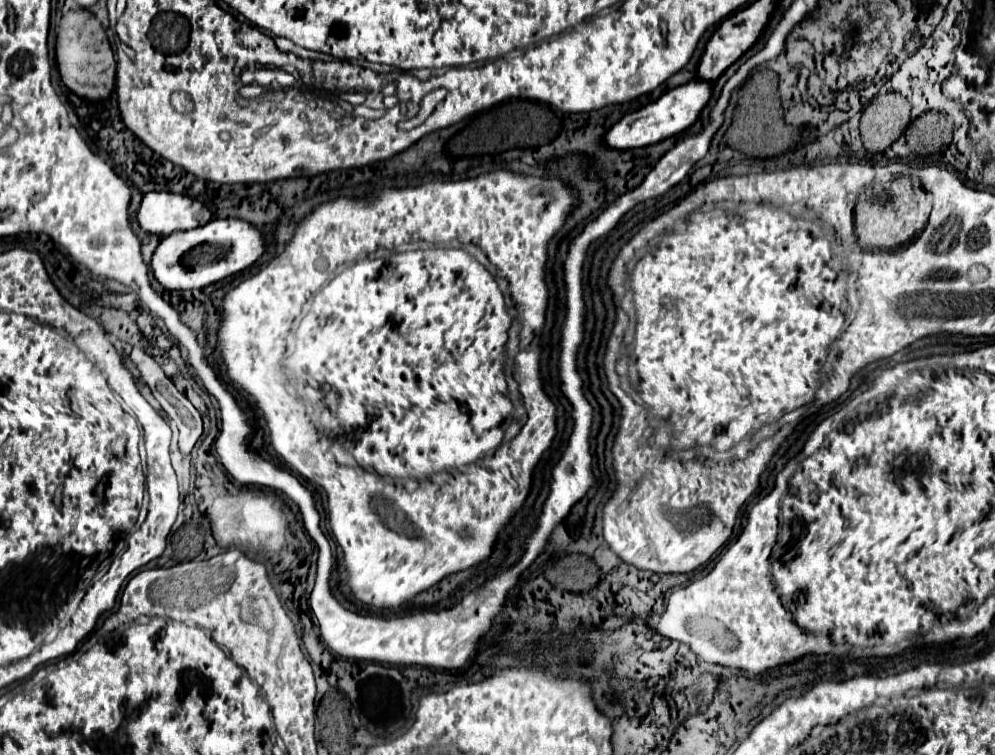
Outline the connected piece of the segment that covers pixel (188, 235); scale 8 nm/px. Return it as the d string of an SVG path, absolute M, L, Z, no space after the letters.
M238 218L212 220L194 230L172 232L172 236L166 236L152 256L152 270L158 282L168 290L194 290L246 270L262 254L264 238L254 224Z

